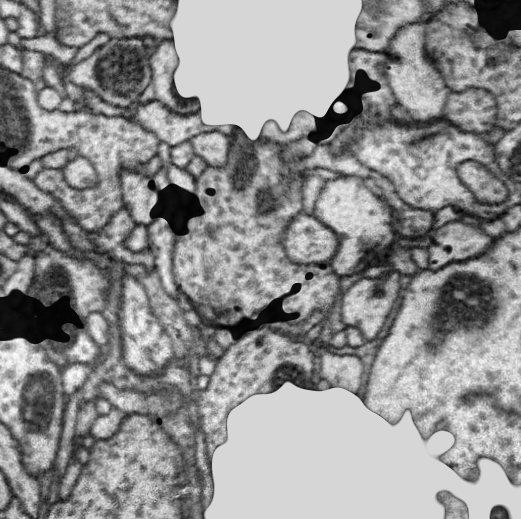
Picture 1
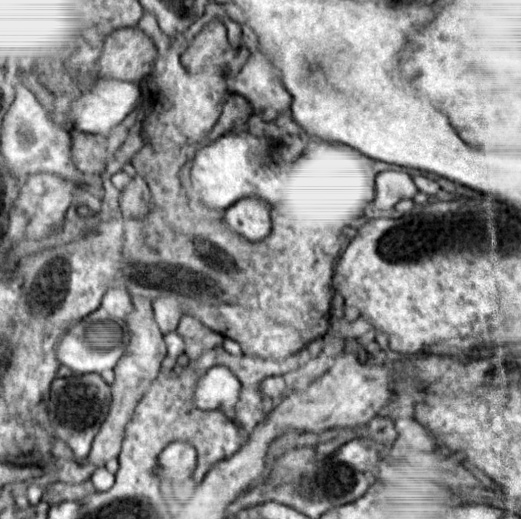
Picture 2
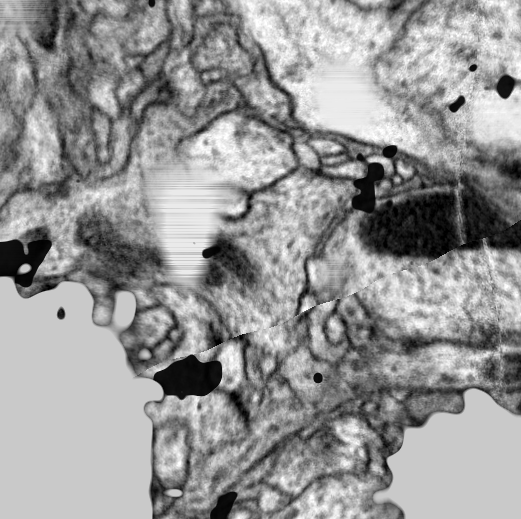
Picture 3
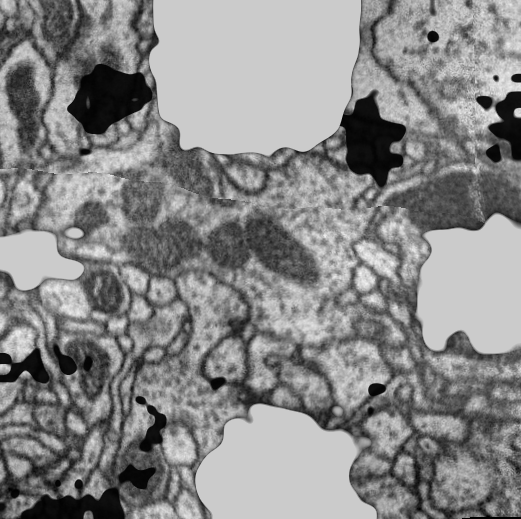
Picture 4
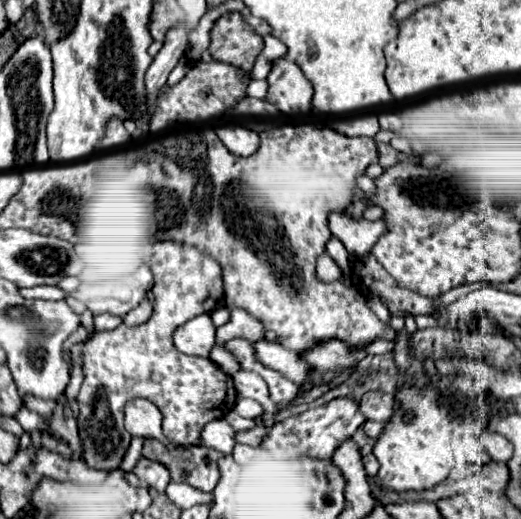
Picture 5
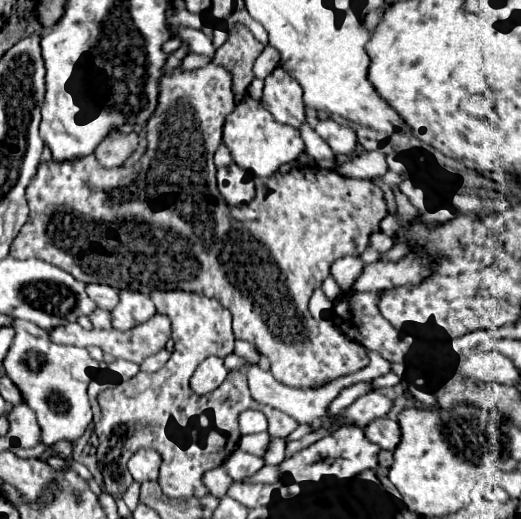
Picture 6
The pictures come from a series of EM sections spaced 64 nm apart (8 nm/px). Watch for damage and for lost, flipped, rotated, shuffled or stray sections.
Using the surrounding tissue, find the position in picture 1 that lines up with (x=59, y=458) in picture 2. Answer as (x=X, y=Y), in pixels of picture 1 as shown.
(x=65, y=54)

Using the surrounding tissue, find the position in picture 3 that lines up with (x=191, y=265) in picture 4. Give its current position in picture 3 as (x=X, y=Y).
(x=164, y=279)

